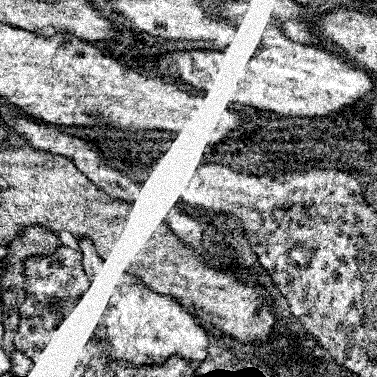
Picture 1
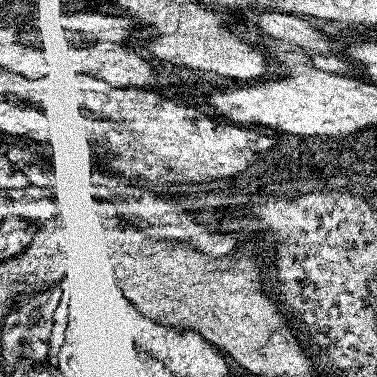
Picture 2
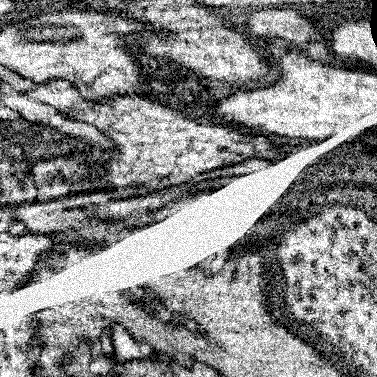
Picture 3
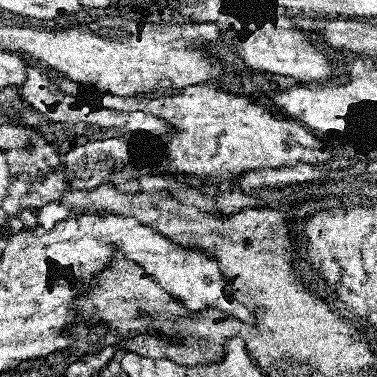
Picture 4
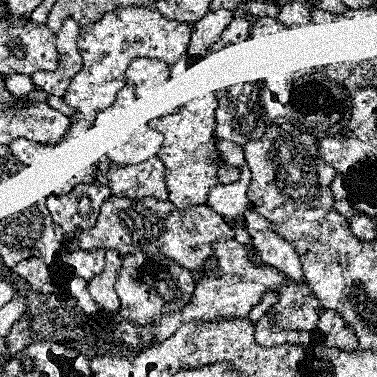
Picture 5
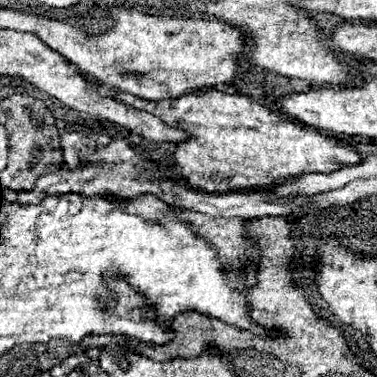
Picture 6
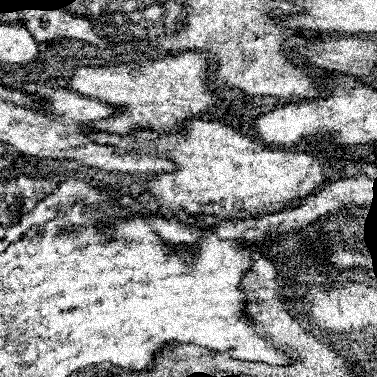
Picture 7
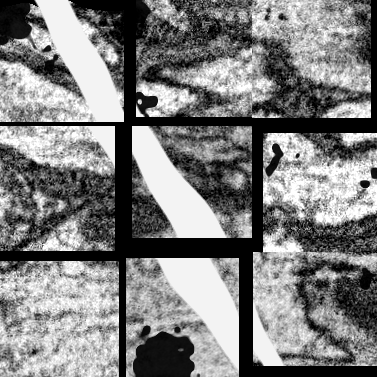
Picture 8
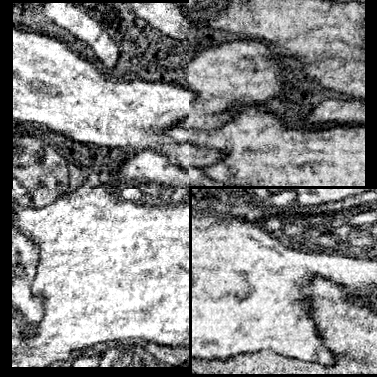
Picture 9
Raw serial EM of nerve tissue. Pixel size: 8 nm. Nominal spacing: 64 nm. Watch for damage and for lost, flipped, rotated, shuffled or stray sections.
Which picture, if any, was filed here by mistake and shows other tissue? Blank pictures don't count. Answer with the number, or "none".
5

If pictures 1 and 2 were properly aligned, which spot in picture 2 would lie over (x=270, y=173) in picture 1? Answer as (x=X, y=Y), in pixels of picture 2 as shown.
(x=286, y=193)

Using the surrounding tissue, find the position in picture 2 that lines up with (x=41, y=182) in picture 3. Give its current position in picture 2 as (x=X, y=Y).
(x=31, y=164)

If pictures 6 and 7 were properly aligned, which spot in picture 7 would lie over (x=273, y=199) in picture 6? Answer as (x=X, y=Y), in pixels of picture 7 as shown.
(x=241, y=223)

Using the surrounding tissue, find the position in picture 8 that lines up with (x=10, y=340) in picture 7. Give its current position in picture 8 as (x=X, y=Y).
(x=12, y=358)

